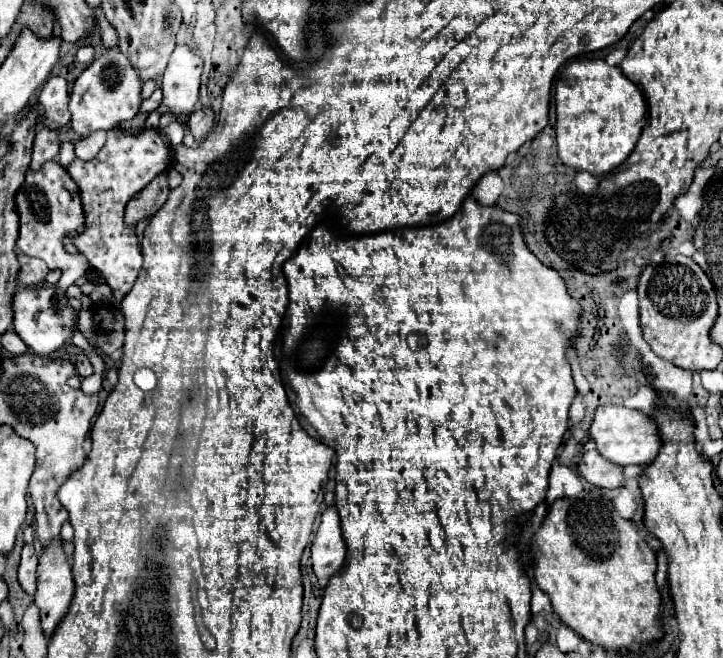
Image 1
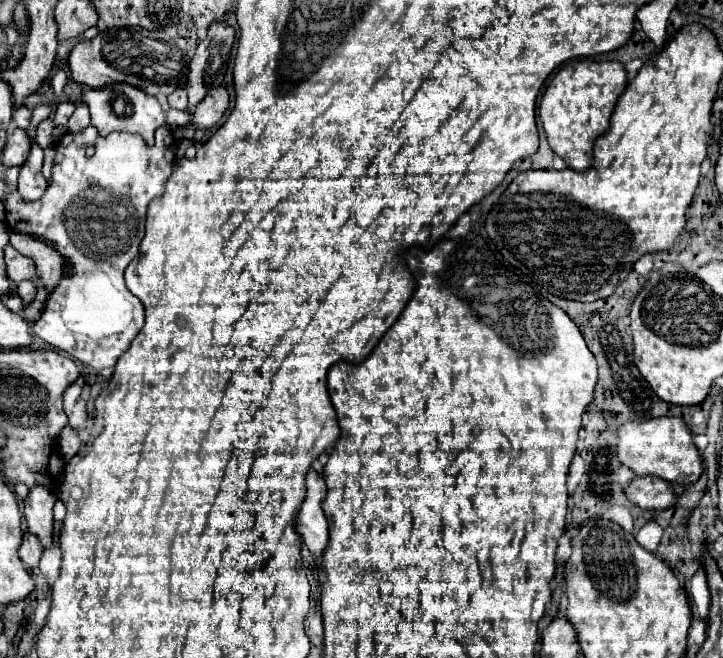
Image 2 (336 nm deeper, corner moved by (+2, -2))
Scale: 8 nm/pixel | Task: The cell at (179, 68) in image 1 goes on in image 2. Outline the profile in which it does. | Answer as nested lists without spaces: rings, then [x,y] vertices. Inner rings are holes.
[[[183,87],[177,89],[175,93],[171,93],[171,95],[167,97],[167,101],[169,101],[169,105],[171,105],[173,109],[187,109],[187,93],[185,93],[185,89],[183,89]]]

